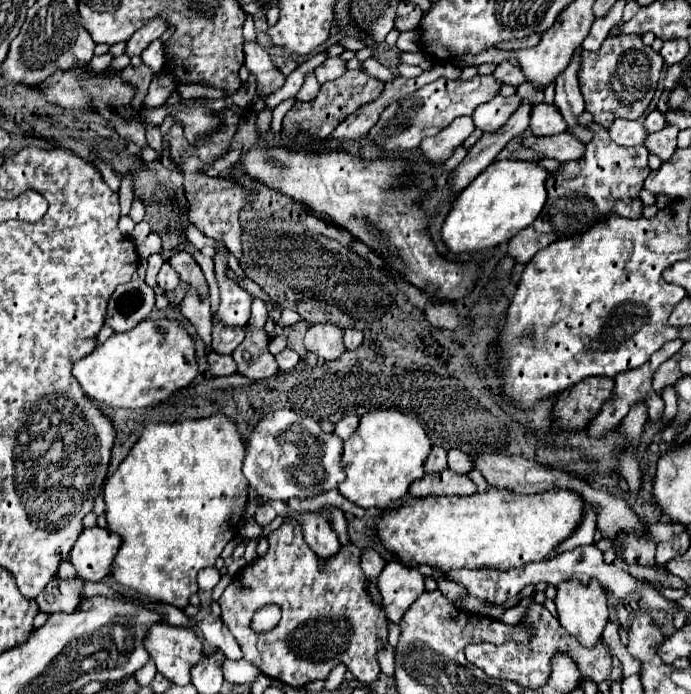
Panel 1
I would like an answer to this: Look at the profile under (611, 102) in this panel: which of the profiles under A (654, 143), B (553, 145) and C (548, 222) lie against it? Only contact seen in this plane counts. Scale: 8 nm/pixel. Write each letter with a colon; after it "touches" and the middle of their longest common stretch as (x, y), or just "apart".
A: apart
B: apart
C: touches (602, 125)

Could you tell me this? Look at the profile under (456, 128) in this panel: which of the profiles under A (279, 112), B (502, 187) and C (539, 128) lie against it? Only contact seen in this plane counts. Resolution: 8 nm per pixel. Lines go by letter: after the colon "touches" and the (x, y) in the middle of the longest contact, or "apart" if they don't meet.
A: apart
B: apart
C: apart

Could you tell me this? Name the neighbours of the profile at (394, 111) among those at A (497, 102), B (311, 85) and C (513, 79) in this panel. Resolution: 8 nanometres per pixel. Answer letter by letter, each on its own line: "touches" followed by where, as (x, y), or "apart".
A: touches (483, 103)
B: apart
C: touches (495, 79)

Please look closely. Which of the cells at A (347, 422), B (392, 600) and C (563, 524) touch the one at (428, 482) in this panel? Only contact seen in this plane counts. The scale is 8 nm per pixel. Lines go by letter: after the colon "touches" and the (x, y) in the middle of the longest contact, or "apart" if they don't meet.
A: apart
B: apart
C: touches (441, 495)

